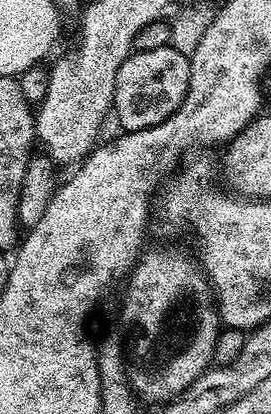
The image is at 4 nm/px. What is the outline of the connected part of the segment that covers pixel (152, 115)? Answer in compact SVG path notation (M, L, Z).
M173 47L132 51L121 70L117 70L113 116L119 119L120 129L136 132L165 122L165 118L172 116L181 106L189 86L190 73L190 56L179 53Z

